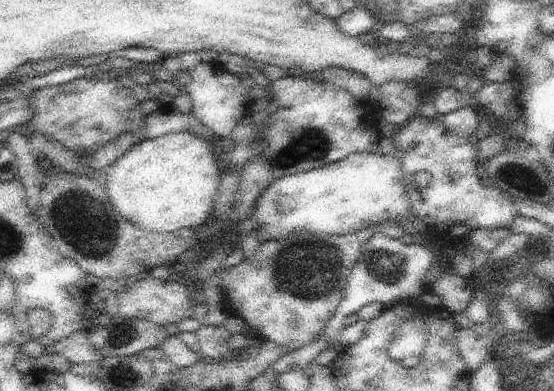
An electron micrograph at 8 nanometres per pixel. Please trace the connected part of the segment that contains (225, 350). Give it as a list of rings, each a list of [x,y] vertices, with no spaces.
[[[203,325],[196,332],[199,342],[201,342],[200,354],[202,357],[213,360],[221,361],[225,358],[231,358],[239,355],[234,350],[229,350],[229,340],[231,340],[231,333],[224,327]]]

